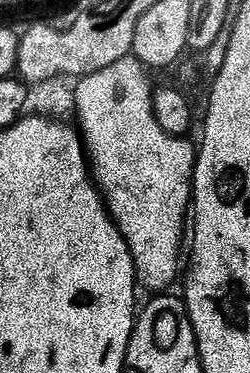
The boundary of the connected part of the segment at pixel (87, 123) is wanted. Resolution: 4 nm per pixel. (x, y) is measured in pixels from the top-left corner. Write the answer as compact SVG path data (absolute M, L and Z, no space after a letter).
M130 55L112 63L111 67L80 78L75 119L85 143L91 176L105 198L109 216L129 245L140 288L161 295L172 290L169 288L176 283L177 272L183 269L181 244L187 241L187 218L191 213L198 146L194 142L192 145L184 136L168 134L156 121L153 110L155 85L149 82L149 76L150 70Z

